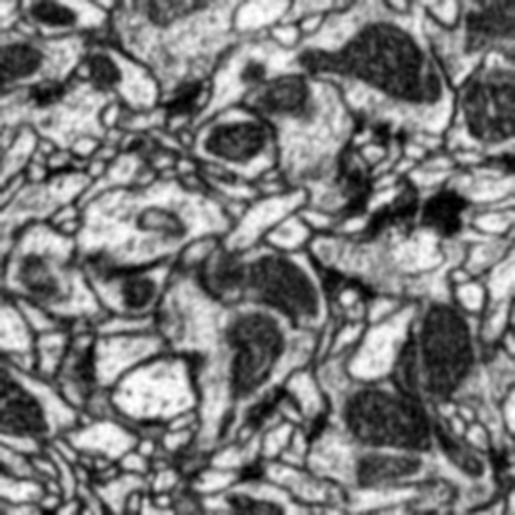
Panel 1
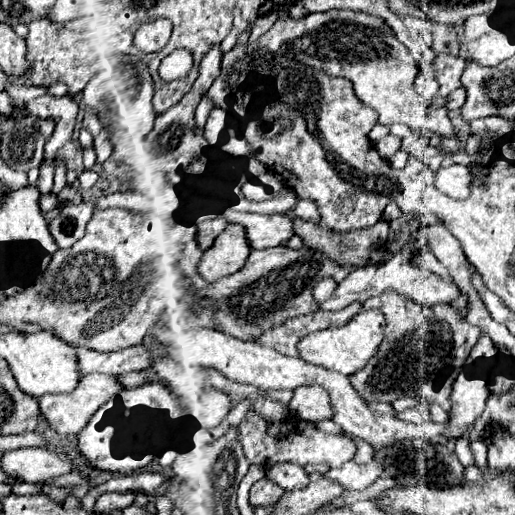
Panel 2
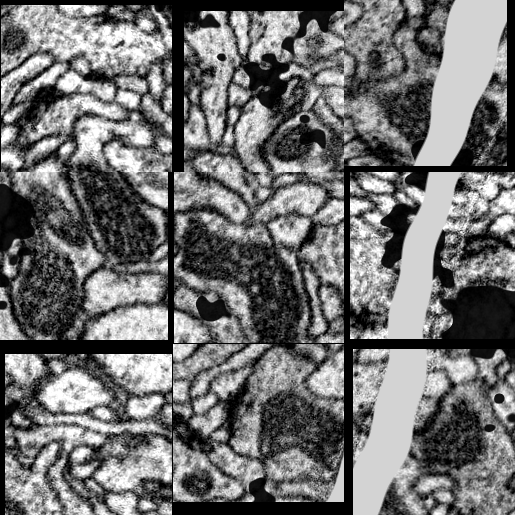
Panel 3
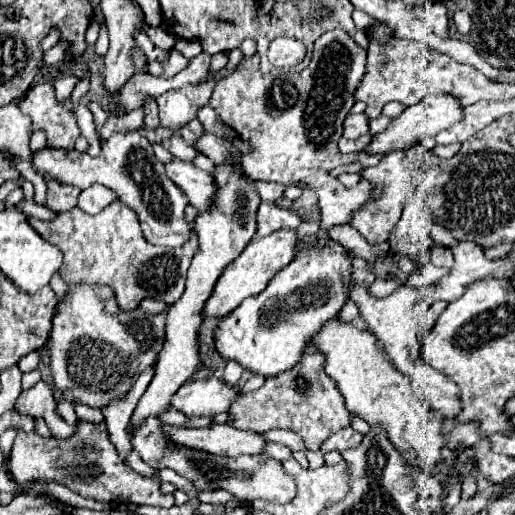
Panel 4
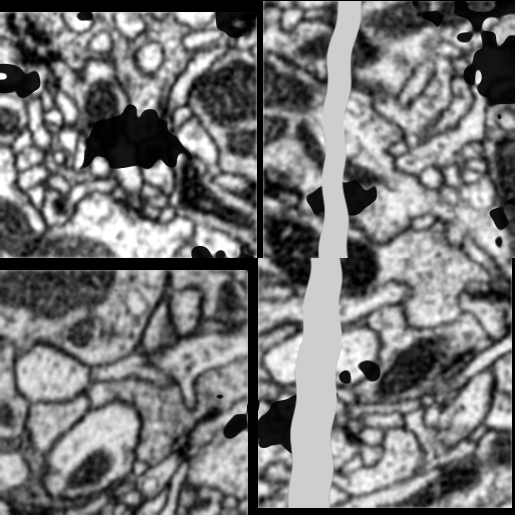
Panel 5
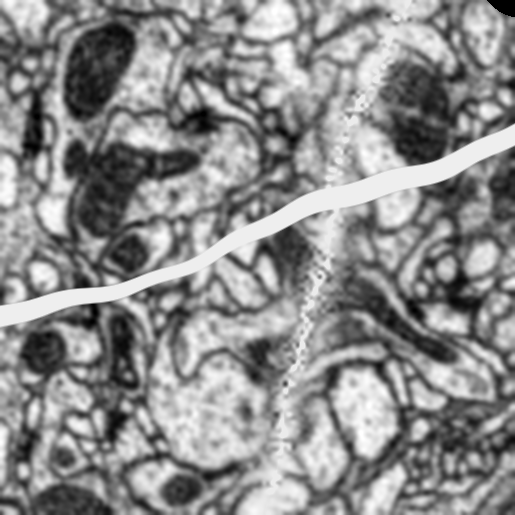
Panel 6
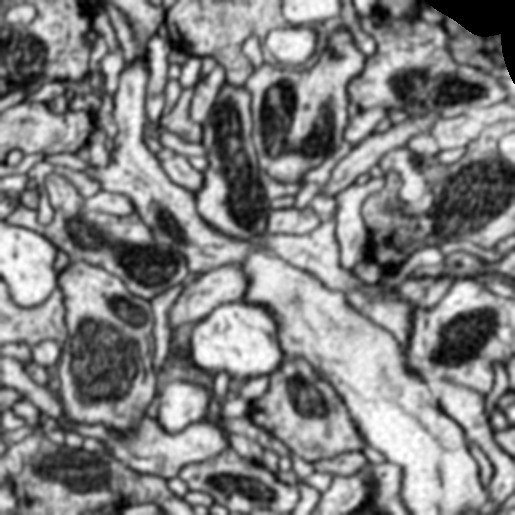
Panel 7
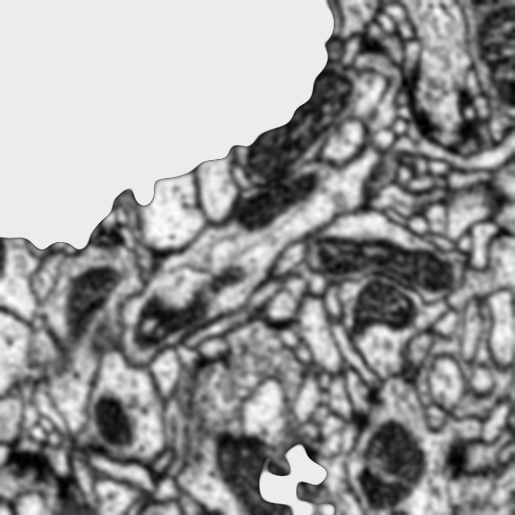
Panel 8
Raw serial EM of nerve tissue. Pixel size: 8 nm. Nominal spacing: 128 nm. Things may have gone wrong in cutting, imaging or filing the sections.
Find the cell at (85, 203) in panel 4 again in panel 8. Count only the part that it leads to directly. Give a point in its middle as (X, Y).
(350, 137)

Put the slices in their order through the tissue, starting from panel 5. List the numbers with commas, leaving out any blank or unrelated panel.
5, 2, 6, 1, 3, 8, 7, 4

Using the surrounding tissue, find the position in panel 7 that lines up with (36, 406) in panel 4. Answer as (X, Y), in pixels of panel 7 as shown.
(51, 404)

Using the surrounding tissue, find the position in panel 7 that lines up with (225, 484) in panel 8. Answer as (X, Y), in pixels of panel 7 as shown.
(471, 229)

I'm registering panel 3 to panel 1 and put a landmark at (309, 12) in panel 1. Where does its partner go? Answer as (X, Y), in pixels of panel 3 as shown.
(344, 41)

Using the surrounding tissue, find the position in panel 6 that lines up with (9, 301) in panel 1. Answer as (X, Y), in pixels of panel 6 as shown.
(219, 509)

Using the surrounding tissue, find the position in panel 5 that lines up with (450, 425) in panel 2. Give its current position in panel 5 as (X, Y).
(463, 415)

